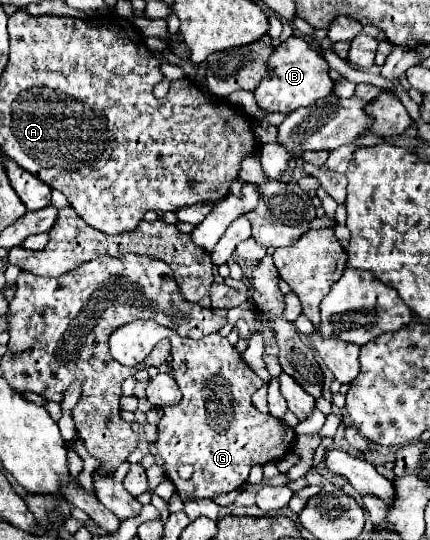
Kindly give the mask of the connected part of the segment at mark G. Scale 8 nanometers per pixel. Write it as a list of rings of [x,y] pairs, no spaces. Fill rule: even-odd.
[[[136,320],[132,324],[126,324],[118,328],[110,336],[110,352],[112,356],[126,366],[136,366],[136,362],[142,362],[149,353],[151,348],[164,338],[170,340],[170,368],[174,370],[172,378],[176,380],[182,400],[174,406],[164,406],[164,416],[158,424],[158,440],[156,448],[158,454],[166,462],[166,472],[170,482],[176,486],[176,492],[180,498],[196,496],[196,498],[214,498],[218,494],[226,494],[232,490],[238,490],[246,478],[248,472],[254,464],[266,464],[266,462],[278,462],[282,460],[294,442],[294,430],[286,426],[286,422],[262,414],[258,408],[252,404],[252,394],[262,386],[260,376],[242,360],[238,350],[228,342],[228,338],[222,338],[220,334],[210,334],[200,340],[192,338],[180,338],[176,332],[164,326],[158,326],[154,320]],[[180,464],[192,464],[194,474],[190,480],[182,480],[178,476],[178,466]]]

